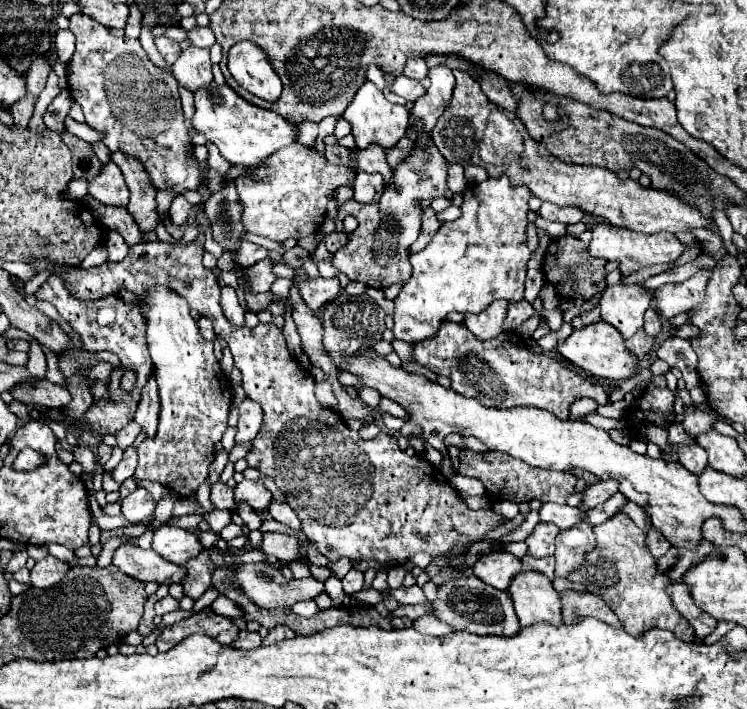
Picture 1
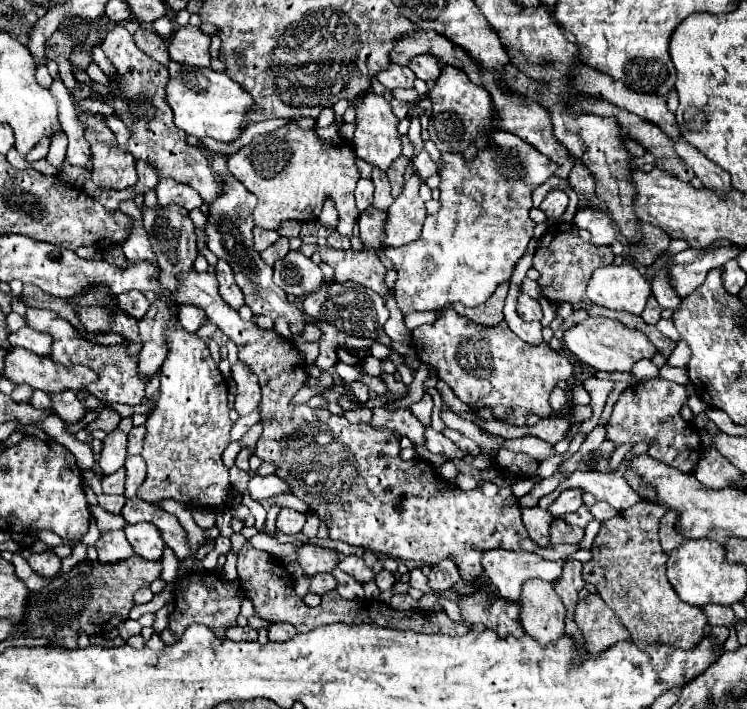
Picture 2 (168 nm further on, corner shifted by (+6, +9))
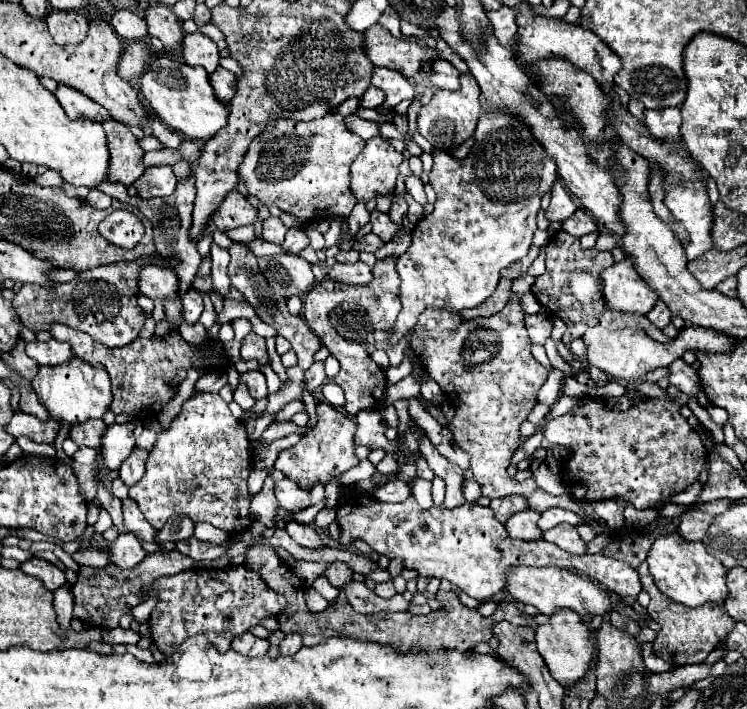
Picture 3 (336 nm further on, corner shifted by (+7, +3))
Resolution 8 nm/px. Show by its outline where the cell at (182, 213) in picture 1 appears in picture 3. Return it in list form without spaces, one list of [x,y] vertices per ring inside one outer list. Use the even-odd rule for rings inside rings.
[[[153,166],[147,168],[145,174],[133,186],[139,190],[141,198],[171,196],[177,190],[177,178],[171,166]]]

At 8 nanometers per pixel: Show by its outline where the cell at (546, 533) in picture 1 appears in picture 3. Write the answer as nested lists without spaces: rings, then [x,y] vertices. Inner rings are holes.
[[[523,510],[511,516],[511,520],[505,524],[509,536],[519,538],[519,540],[541,540],[543,532],[541,528],[537,528],[537,520],[539,520],[539,512],[533,510]]]

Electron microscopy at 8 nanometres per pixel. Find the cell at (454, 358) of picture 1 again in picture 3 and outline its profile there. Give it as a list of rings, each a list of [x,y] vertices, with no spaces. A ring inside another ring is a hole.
[[[517,294],[511,296],[509,304],[499,314],[477,320],[463,320],[455,312],[429,308],[419,316],[411,340],[411,348],[417,358],[421,358],[423,370],[455,404],[457,412],[451,422],[451,432],[455,442],[471,456],[471,470],[483,496],[503,498],[521,494],[537,512],[563,506],[585,518],[581,502],[573,500],[569,494],[545,494],[537,486],[533,488],[533,480],[515,482],[506,472],[521,442],[519,426],[537,404],[537,390],[547,380],[547,368],[531,356],[529,346],[531,340],[523,324],[523,308]]]

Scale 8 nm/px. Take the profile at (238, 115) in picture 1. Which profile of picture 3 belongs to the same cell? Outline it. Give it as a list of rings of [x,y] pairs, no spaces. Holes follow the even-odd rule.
[[[159,56],[147,66],[141,78],[141,92],[143,92],[143,98],[149,102],[149,106],[153,108],[153,112],[167,126],[179,130],[189,140],[207,142],[227,124],[229,106],[217,100],[205,68],[189,66],[185,62],[177,62],[175,58]]]

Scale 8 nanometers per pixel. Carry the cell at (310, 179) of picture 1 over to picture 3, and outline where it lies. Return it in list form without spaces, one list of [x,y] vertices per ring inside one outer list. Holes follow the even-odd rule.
[[[333,112],[313,122],[297,122],[289,118],[275,120],[251,142],[239,168],[239,180],[251,196],[257,196],[259,202],[267,206],[277,206],[281,212],[287,212],[303,222],[317,222],[321,218],[331,220],[339,216],[343,228],[347,226],[345,220],[349,218],[349,212],[357,204],[357,200],[353,200],[353,192],[349,192],[349,168],[357,154],[363,150],[363,146],[365,140],[361,142],[361,138],[345,126],[343,116],[337,116]]]

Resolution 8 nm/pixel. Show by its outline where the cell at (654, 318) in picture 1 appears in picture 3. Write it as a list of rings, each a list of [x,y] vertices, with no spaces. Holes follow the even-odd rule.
[[[657,300],[657,304],[653,306],[653,310],[647,314],[647,318],[657,328],[665,328],[671,322],[671,310],[661,300]]]

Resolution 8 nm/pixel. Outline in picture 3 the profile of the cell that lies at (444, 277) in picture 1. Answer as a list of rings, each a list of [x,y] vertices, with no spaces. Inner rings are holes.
[[[481,112],[481,120],[473,134],[475,146],[473,154],[459,160],[445,150],[433,152],[433,170],[429,174],[429,184],[437,194],[435,210],[419,220],[413,230],[411,246],[405,254],[397,256],[397,272],[401,276],[401,312],[393,326],[393,336],[379,344],[379,350],[387,350],[397,344],[397,340],[417,324],[417,318],[427,308],[459,312],[463,308],[477,308],[483,304],[497,288],[501,278],[501,270],[511,266],[513,262],[527,256],[533,232],[537,230],[535,216],[539,212],[541,196],[555,184],[557,166],[533,138],[529,128],[519,122],[509,112]],[[475,164],[483,164],[483,190],[479,176],[475,172]]]

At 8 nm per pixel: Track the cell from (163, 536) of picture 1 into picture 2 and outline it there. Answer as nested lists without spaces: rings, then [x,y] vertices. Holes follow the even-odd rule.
[[[136,522],[136,524],[126,524],[124,534],[134,548],[134,552],[146,560],[160,560],[164,552],[164,542],[162,536],[158,534],[158,528],[150,522]]]

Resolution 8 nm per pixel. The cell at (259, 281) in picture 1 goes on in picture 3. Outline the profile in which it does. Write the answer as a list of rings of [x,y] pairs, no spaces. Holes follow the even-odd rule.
[[[289,228],[287,236],[285,236],[285,242],[281,244],[283,250],[287,250],[289,254],[299,254],[305,246],[309,246],[309,238],[303,230],[297,230],[297,228]]]

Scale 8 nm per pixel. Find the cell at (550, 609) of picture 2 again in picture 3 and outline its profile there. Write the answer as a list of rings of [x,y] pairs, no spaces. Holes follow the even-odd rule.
[[[553,612],[553,616],[549,616],[549,624],[537,626],[535,642],[551,676],[559,684],[569,686],[585,676],[593,654],[593,642],[589,638],[589,630],[583,626],[577,612]]]

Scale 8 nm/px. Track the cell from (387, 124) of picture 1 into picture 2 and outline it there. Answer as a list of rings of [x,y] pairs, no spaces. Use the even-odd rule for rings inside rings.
[[[364,92],[356,100],[350,100],[352,106],[356,106],[356,132],[354,132],[354,150],[356,156],[368,162],[370,166],[380,168],[386,172],[390,164],[402,154],[402,144],[400,144],[400,134],[396,132],[398,128],[398,118],[392,114],[390,104],[384,100],[384,96],[378,96],[374,92]]]

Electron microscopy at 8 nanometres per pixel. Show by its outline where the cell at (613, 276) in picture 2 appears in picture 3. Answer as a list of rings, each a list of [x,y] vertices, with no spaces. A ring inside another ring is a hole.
[[[629,258],[603,270],[601,282],[603,302],[609,310],[647,314],[657,302],[657,294],[641,280]]]

